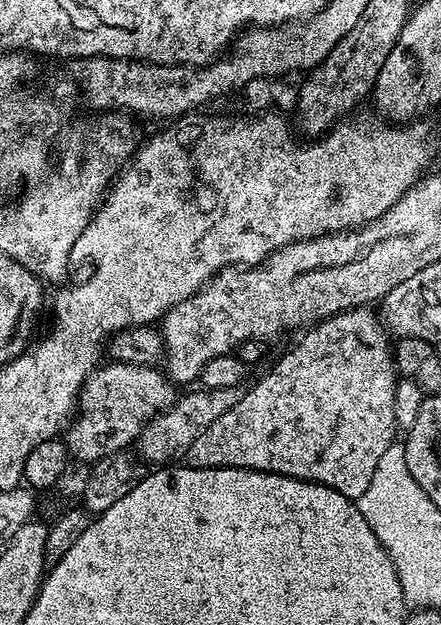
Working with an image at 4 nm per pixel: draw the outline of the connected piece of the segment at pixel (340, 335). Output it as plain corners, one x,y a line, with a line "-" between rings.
369,306
340,312
329,319
312,325
306,332
309,333
290,352
283,353
278,358
277,365
253,389
250,387
246,391
244,398
235,402
235,406
231,406
231,410
227,410
227,414
223,414
217,421
211,422
211,426
207,426
207,430
203,430
203,434
199,434
199,438
195,438
195,442
191,442
191,446
184,455
188,467
254,468
257,472
274,472
280,476
290,476
296,480
310,480
316,484
334,488
339,494
343,494
348,500
354,502
367,491
367,485
370,484
371,477
375,475
375,466
379,466
379,458
383,458
387,446
391,446
395,442
396,436
393,435
398,435
399,432
394,411
399,373
393,362
394,345
391,343
390,333
380,315

